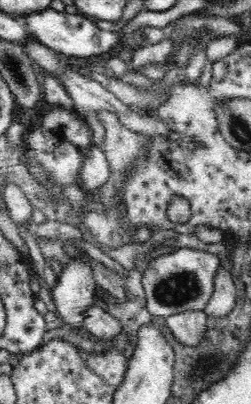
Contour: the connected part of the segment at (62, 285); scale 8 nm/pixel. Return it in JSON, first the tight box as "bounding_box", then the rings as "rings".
{"bounding_box":[50,258,95,334],"rings":[[[71,258],[62,271],[53,288],[50,289],[60,317],[68,327],[79,334],[90,334],[86,329],[84,317],[95,300],[95,278],[93,270],[86,260]]]}

